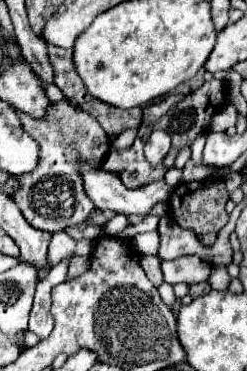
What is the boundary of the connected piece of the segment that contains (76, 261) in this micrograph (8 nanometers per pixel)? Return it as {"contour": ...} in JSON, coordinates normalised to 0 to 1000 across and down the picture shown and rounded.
{"contour":[[[291,693],[291,704],[283,704],[283,720],[275,720],[275,752],[291,752],[291,747],[316,747],[324,736],[348,736],[356,730],[356,714],[364,714],[364,698],[348,698],[348,693]]]}

